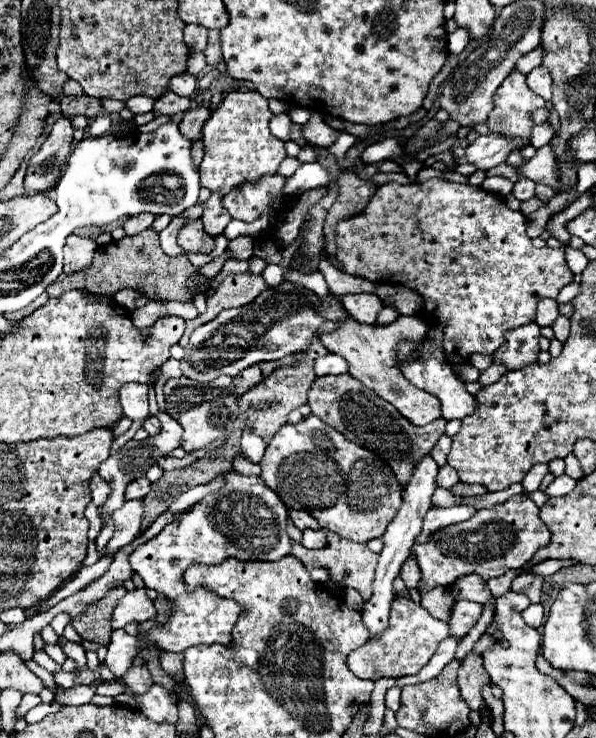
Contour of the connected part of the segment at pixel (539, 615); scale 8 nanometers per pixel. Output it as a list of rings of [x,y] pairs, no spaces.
[[[536,603],[536,605],[530,605],[524,613],[524,621],[530,625],[530,627],[534,627],[534,629],[538,629],[540,625],[542,625],[542,619],[544,619],[544,611],[542,611],[542,605],[540,603]]]

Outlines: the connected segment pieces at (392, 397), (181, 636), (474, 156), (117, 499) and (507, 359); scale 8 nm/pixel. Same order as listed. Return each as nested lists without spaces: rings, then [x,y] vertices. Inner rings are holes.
[[[328,295],[324,299],[320,299],[316,313],[320,317],[324,317],[326,321],[334,321],[338,323],[338,329],[332,333],[320,333],[320,341],[322,345],[330,351],[336,353],[340,357],[346,359],[348,363],[348,375],[352,375],[354,379],[358,379],[364,387],[368,387],[370,391],[378,393],[378,397],[386,399],[390,405],[394,405],[402,417],[410,419],[414,425],[426,425],[434,419],[440,417],[440,403],[438,399],[434,399],[434,395],[420,391],[418,387],[414,387],[400,371],[400,367],[396,365],[396,345],[404,339],[410,341],[422,341],[426,335],[426,321],[420,317],[404,317],[400,315],[392,325],[386,327],[378,327],[378,325],[362,325],[358,321],[354,321],[344,307],[340,305],[340,301],[334,295]]]
[[[236,469],[226,471],[222,489],[192,505],[178,519],[170,521],[154,539],[136,547],[128,557],[134,573],[144,579],[144,585],[170,599],[172,613],[166,623],[152,627],[144,637],[128,635],[124,629],[114,631],[104,661],[106,667],[120,679],[142,649],[158,647],[160,651],[182,653],[200,643],[228,645],[232,641],[232,627],[244,613],[244,607],[232,599],[218,597],[204,587],[190,591],[182,575],[194,563],[218,565],[226,557],[238,561],[278,561],[290,555],[292,539],[286,533],[286,515],[286,505],[282,505],[280,497],[270,487],[262,485],[260,477],[244,475]]]
[[[500,133],[480,135],[466,149],[468,163],[460,163],[456,171],[462,175],[472,175],[476,169],[470,163],[474,163],[478,169],[492,169],[492,167],[504,163],[508,159],[510,151],[516,151],[516,149],[522,149],[522,141],[518,141],[514,137],[502,137]]]
[[[160,413],[160,423],[162,423],[162,431],[156,435],[156,437],[148,437],[144,441],[128,441],[122,449],[118,449],[114,455],[110,455],[102,465],[100,465],[100,477],[112,487],[112,493],[108,497],[108,501],[104,503],[102,507],[102,529],[100,529],[100,535],[96,537],[96,551],[98,555],[102,557],[104,551],[106,551],[106,545],[114,533],[114,521],[112,521],[112,513],[116,509],[120,509],[126,501],[124,497],[124,491],[126,491],[126,485],[138,477],[142,477],[148,467],[152,467],[160,457],[166,457],[170,451],[174,451],[176,447],[180,447],[180,437],[182,437],[182,427],[178,425],[178,421],[174,421],[168,413]]]
[[[536,323],[510,329],[504,337],[506,343],[494,353],[494,363],[502,363],[510,369],[522,369],[536,361],[540,353],[540,327]]]

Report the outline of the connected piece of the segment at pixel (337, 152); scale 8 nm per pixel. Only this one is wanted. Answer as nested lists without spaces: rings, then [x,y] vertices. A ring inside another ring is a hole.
[[[340,133],[337,141],[333,145],[331,145],[328,150],[330,151],[330,153],[337,157],[338,163],[343,166],[345,154],[348,149],[354,145],[356,140],[356,137],[350,135],[349,133]]]

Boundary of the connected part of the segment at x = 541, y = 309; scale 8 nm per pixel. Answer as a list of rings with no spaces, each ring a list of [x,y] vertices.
[[[542,299],[538,303],[538,315],[536,315],[536,323],[540,327],[550,327],[558,317],[558,303],[554,299]]]

